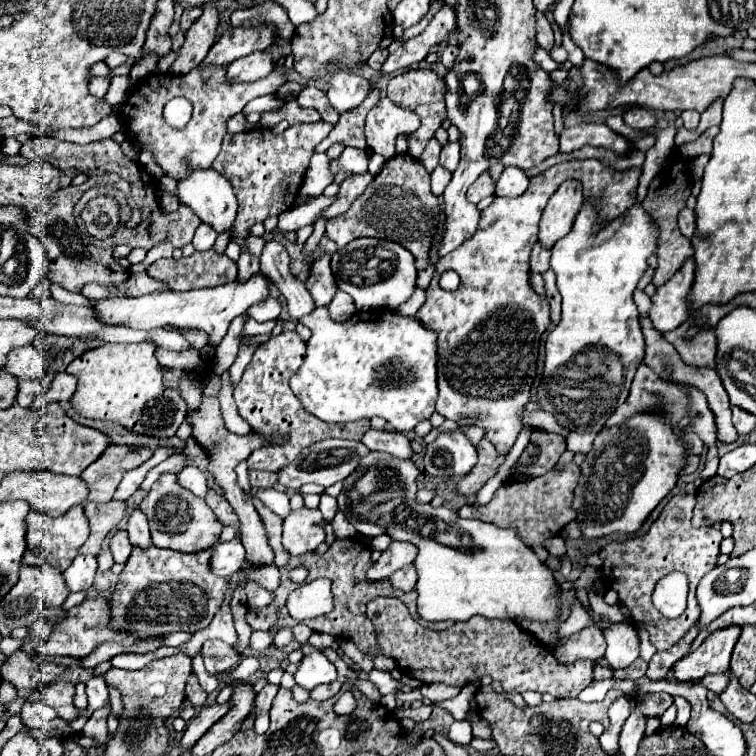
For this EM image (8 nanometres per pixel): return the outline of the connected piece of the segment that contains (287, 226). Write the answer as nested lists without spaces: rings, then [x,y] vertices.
[[[318,196],[310,204],[292,206],[290,210],[286,210],[284,214],[278,216],[278,230],[282,230],[282,232],[296,232],[298,228],[312,224],[318,218],[318,214],[324,208],[328,208],[334,202],[335,198],[336,196],[331,198]]]

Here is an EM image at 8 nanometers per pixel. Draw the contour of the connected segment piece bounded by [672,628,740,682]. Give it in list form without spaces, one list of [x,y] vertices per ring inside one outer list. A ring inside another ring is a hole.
[[[724,628],[724,632],[714,632],[696,652],[690,652],[684,660],[674,664],[674,678],[680,682],[698,682],[706,674],[726,672],[738,636],[740,628]]]

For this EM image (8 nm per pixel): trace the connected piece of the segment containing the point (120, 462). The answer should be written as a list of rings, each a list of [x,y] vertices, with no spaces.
[[[108,446],[104,456],[100,456],[100,460],[92,462],[90,468],[80,474],[80,478],[88,484],[90,490],[86,502],[98,502],[98,504],[110,502],[124,472],[138,468],[150,456],[152,456],[150,448],[132,452],[128,450],[128,446]]]

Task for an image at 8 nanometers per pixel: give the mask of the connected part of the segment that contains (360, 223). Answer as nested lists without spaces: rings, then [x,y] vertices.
[[[398,154],[384,164],[380,174],[352,202],[348,212],[326,222],[326,236],[332,238],[338,248],[344,248],[348,242],[362,236],[388,238],[412,252],[416,268],[424,270],[428,266],[428,250],[434,230],[440,220],[440,216],[434,214],[440,210],[438,204],[438,198],[430,192],[430,174],[424,170],[424,166],[410,154]]]

